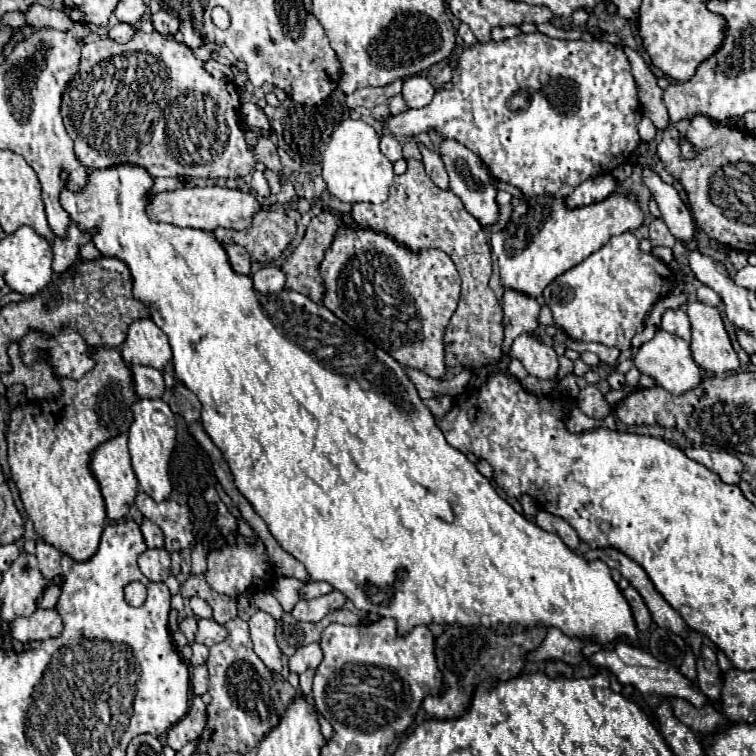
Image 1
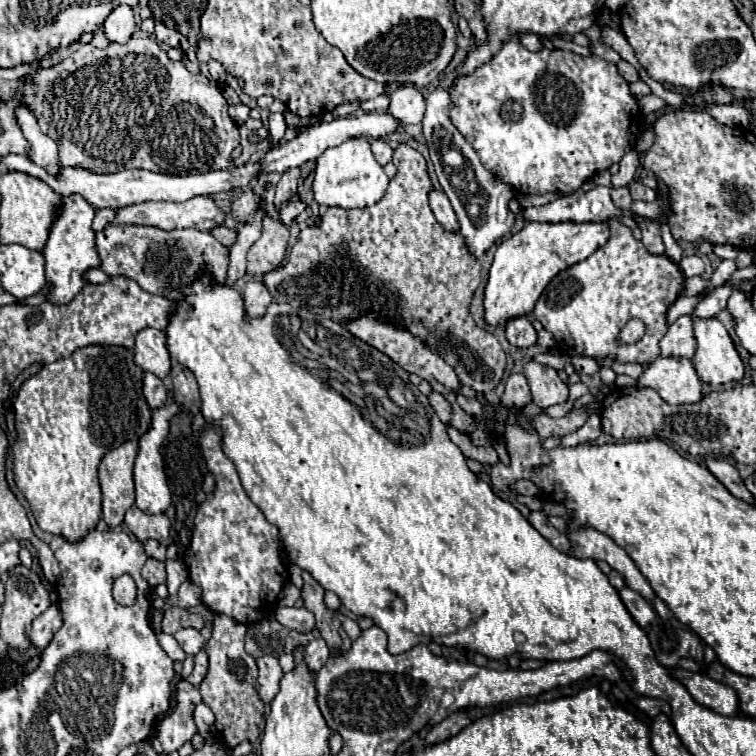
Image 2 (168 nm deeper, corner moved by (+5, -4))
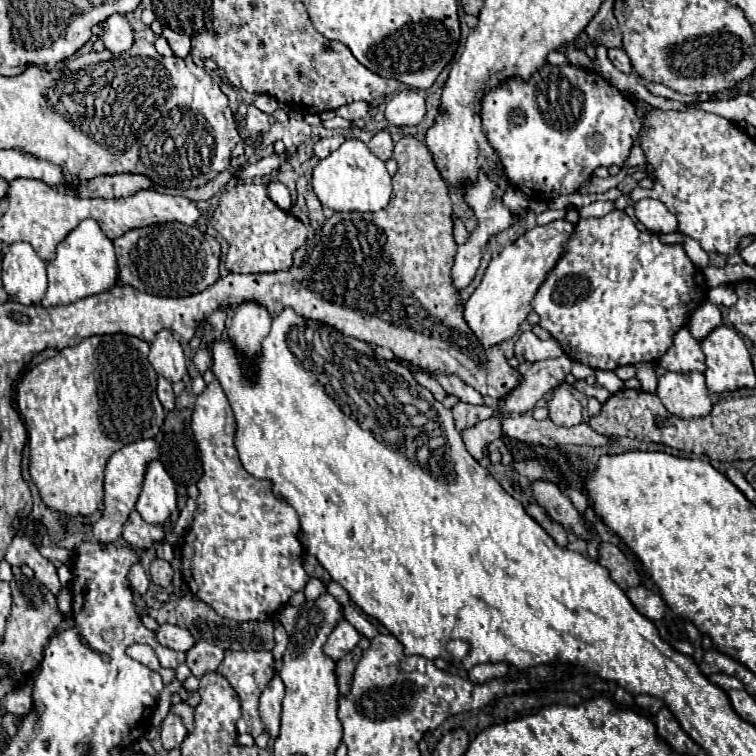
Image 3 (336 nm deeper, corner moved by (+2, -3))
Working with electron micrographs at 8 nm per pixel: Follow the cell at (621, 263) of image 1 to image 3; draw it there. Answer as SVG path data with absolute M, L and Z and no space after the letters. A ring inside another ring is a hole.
M613 209L605 217L581 219L575 225L563 255L539 287L531 307L539 315L539 325L559 341L573 361L589 365L591 369L613 371L621 365L657 363L661 355L669 351L673 335L685 327L693 311L707 301L707 291L703 273L691 263L679 243L661 243L657 233L639 231L625 211Z

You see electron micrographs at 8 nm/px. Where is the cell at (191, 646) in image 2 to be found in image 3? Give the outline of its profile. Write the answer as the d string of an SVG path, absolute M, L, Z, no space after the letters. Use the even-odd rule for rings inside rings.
M169 623L159 625L159 629L155 631L155 639L165 647L175 649L175 651L183 651L183 653L195 645L195 639L191 637L189 631L175 627L175 625L169 625Z

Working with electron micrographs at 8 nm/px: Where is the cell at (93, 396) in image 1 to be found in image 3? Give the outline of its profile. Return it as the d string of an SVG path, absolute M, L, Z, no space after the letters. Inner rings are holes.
M93 335L77 347L65 347L55 357L33 367L17 389L19 413L29 433L29 473L51 511L67 517L93 515L103 501L103 471L107 459L121 447L155 437L163 425L165 409L157 399L157 373L149 359L149 345L129 335Z

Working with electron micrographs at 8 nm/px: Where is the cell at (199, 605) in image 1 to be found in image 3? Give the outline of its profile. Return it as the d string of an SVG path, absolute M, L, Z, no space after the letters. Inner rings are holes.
M197 641L189 651L187 651L187 667L195 677L203 677L207 671L215 671L217 665L223 659L223 651L215 645L209 645L205 641Z

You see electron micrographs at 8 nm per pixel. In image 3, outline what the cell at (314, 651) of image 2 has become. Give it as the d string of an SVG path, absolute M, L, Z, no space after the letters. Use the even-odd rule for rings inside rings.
M341 619L337 623L337 627L333 629L333 633L329 635L327 643L325 643L325 653L333 659L339 661L341 657L345 657L353 647L357 647L361 639L361 633L345 619Z

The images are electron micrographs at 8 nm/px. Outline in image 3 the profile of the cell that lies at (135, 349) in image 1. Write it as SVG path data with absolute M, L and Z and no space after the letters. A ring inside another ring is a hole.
M167 329L159 331L155 341L151 343L149 363L161 377L169 379L171 383L181 381L181 377L187 373L187 361L183 355L183 347Z

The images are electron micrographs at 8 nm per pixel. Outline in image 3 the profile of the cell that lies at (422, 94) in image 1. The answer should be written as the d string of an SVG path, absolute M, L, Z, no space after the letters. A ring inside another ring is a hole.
M403 89L387 101L385 119L397 127L421 123L425 117L425 99L413 89Z

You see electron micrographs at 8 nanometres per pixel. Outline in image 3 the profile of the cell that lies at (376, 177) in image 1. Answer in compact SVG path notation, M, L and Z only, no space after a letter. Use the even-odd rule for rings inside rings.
M347 139L337 151L321 159L313 169L311 185L319 201L333 211L379 211L387 207L392 194L392 177L387 173L385 163L359 139Z

